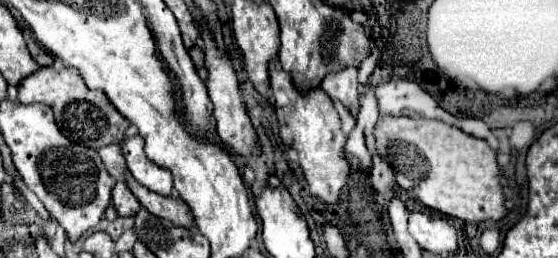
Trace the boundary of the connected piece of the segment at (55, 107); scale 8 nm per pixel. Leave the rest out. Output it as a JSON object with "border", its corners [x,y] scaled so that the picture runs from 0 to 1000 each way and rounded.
{"border":[[[72,260],[68,283],[54,291],[32,329],[32,384],[47,399],[82,399],[97,430],[100,484],[108,508],[133,554],[179,578],[197,554],[219,554],[226,500],[233,492],[233,469],[197,399],[197,384],[186,368],[186,353],[158,345],[147,314],[143,283],[129,260],[115,260],[108,275],[97,275],[93,260]]]}

